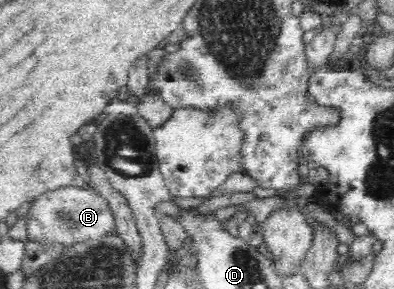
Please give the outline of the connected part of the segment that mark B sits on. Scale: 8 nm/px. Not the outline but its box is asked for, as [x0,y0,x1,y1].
[27,186,114,247]

